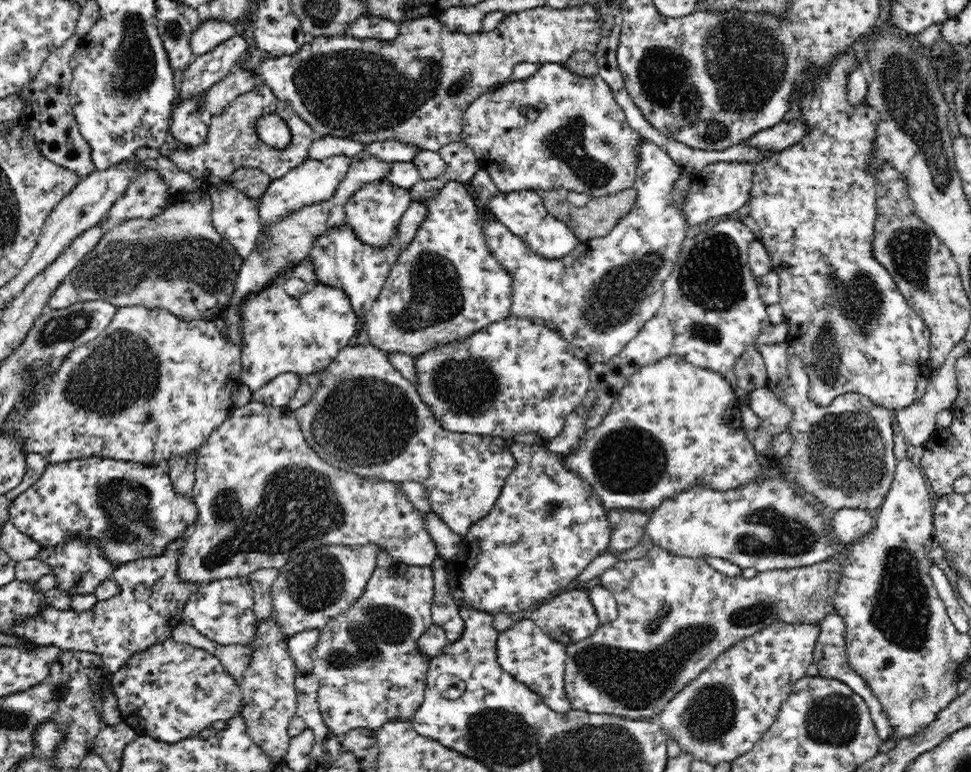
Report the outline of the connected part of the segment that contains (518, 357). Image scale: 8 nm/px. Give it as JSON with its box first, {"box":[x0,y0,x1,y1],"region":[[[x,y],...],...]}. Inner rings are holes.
{"box":[414,316,592,446],"region":[[[510,316],[469,338],[420,354],[415,360],[419,380],[414,384],[423,402],[433,407],[445,430],[512,437],[510,442],[544,446],[563,432],[565,420],[574,415],[574,410],[592,389],[590,365],[576,359],[573,352],[574,348],[557,330],[537,320]]]}

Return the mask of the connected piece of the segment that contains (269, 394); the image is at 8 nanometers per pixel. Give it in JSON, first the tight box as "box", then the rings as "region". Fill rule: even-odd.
{"box":[251,373,302,407],"region":[[[283,373],[261,390],[252,392],[251,401],[266,406],[286,407],[295,396],[302,378],[293,373]]]}

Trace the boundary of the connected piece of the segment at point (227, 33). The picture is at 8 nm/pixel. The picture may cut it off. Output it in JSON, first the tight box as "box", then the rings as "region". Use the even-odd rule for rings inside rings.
{"box":[190,20,236,57],"region":[[[206,20],[202,21],[200,28],[194,30],[190,37],[190,48],[194,57],[200,56],[205,52],[211,51],[221,42],[228,40],[236,34],[235,26],[224,20]]]}

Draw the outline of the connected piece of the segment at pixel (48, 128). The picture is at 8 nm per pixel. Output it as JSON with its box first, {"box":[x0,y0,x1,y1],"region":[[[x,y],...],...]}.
{"box":[18,33,95,177],"region":[[[74,33],[58,48],[51,50],[48,58],[42,63],[38,74],[19,90],[18,95],[26,104],[26,108],[18,118],[18,122],[28,127],[45,158],[59,166],[68,167],[68,169],[76,171],[78,176],[83,177],[92,174],[95,171],[95,165],[92,149],[90,149],[88,141],[82,136],[72,112],[68,93],[73,77],[69,60],[78,48],[79,40],[80,36]]]}

